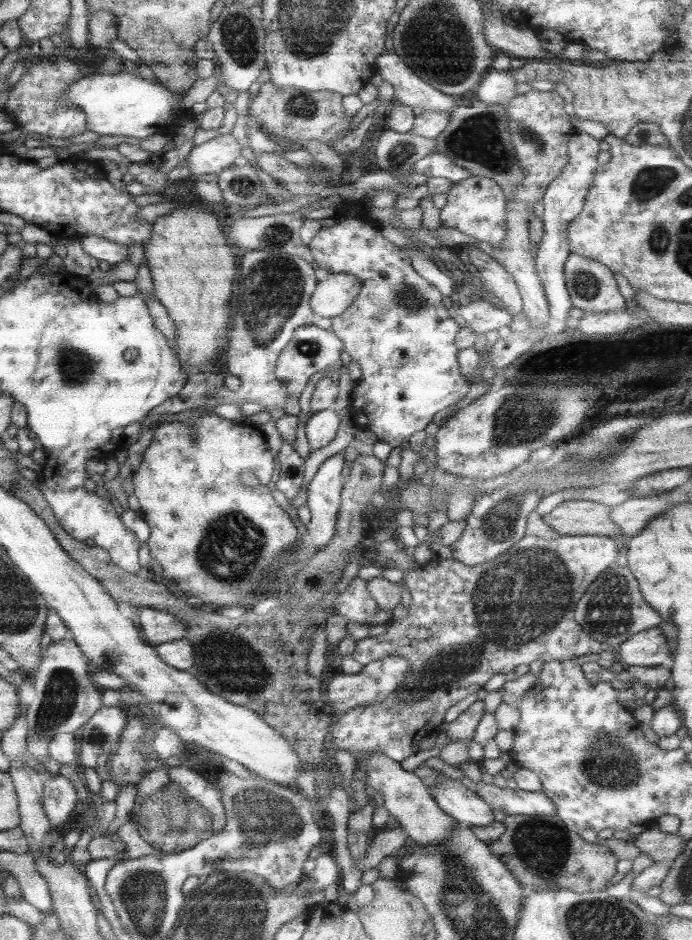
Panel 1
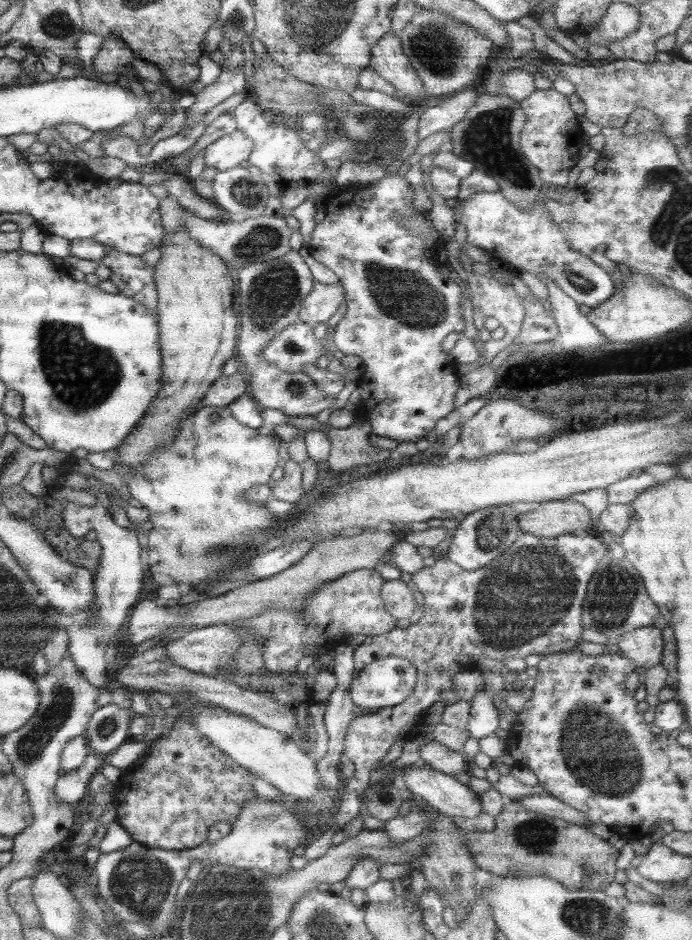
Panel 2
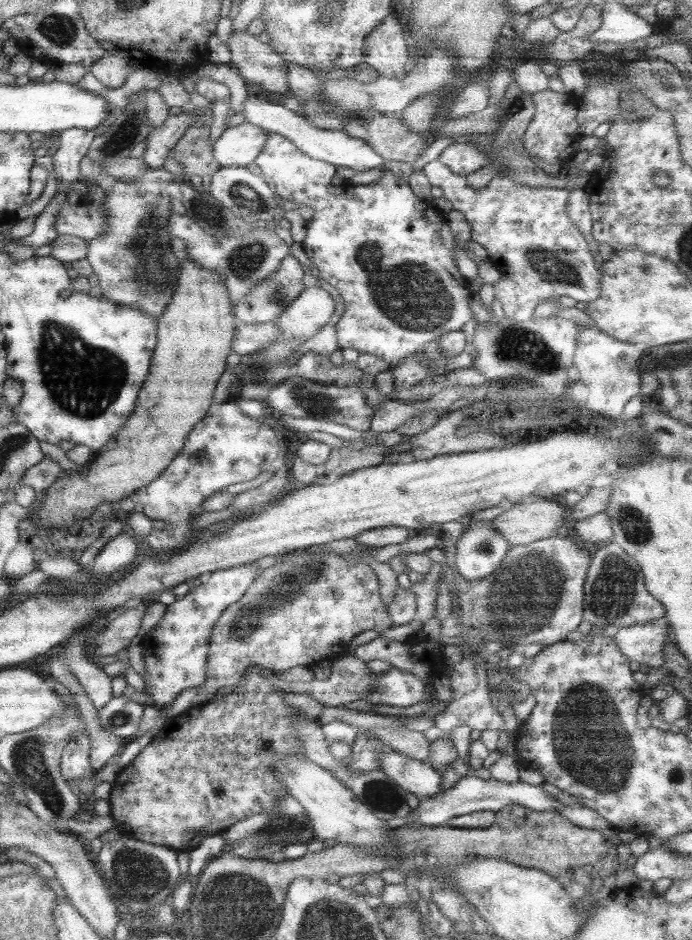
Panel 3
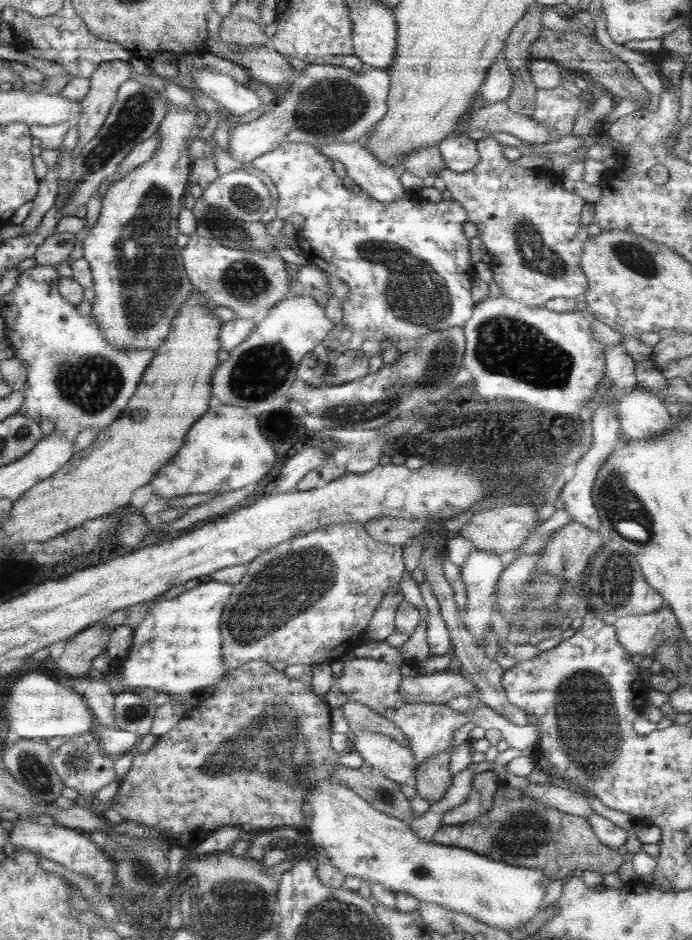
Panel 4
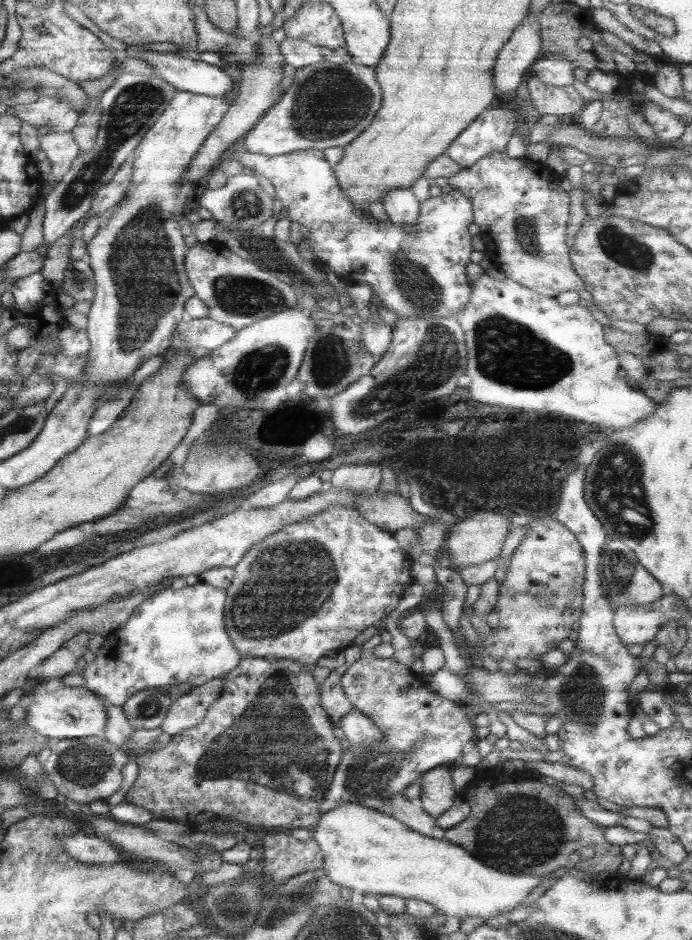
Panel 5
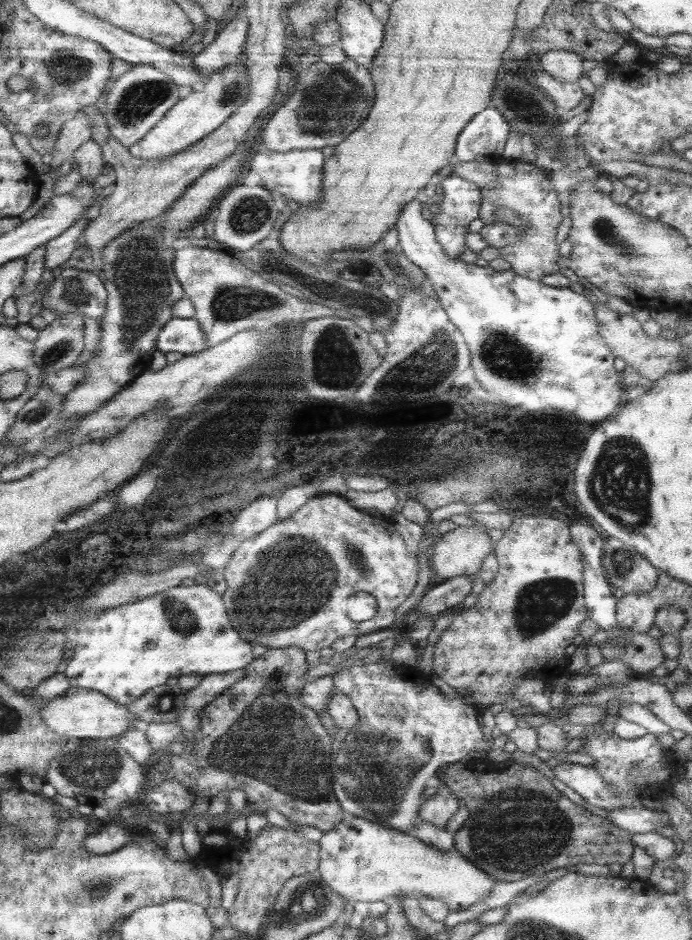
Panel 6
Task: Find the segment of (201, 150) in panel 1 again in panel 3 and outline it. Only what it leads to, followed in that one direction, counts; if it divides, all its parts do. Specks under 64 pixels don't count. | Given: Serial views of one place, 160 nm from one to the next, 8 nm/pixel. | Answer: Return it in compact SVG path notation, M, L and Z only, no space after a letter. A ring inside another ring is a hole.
M243 121L228 126L211 145L213 161L220 167L245 167L253 164L269 132Z

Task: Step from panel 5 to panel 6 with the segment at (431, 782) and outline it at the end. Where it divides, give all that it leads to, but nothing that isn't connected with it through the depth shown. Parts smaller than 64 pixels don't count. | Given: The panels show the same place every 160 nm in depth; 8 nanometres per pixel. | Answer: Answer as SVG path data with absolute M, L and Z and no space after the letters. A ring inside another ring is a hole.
M441 778L439 779L435 794L429 799L422 800L418 806L416 816L429 824L434 824L435 828L443 830L445 823L459 806L460 803L451 794L448 786L443 782L443 778Z

